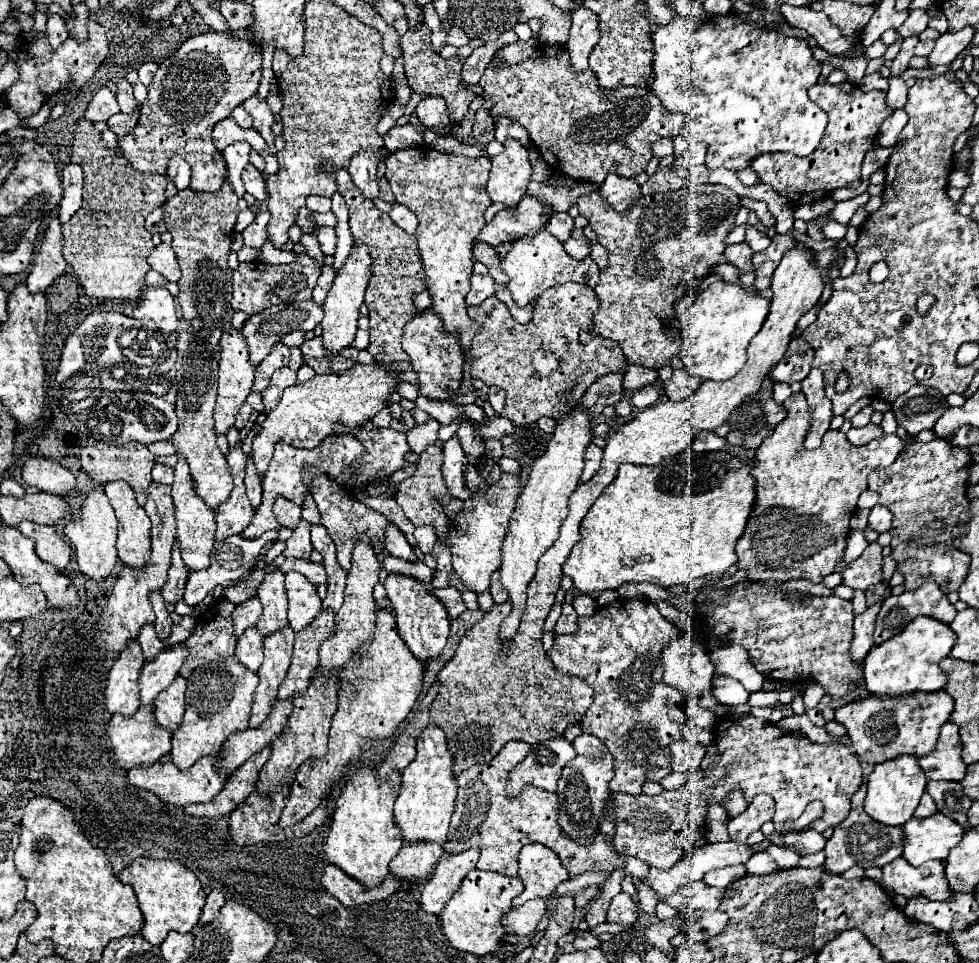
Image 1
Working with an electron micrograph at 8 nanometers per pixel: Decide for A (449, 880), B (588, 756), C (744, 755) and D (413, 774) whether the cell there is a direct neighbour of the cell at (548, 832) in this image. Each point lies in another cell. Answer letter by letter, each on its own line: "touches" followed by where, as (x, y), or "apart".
A: touches (467, 850)
B: touches (566, 833)
C: touches (628, 855)
D: touches (453, 810)

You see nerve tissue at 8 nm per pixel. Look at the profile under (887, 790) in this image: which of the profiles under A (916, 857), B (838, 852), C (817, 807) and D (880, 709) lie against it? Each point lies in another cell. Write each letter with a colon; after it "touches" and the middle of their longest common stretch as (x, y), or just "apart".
A: touches (907, 820)
B: touches (871, 816)
C: apart
D: touches (897, 756)

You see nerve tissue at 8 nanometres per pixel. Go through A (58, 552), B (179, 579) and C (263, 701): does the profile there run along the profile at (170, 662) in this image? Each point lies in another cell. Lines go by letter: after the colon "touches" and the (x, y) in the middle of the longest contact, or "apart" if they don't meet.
A: apart
B: apart
C: apart

